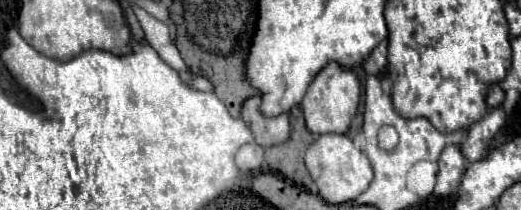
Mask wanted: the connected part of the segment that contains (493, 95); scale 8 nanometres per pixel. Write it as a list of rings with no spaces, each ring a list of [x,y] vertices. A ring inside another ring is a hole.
[[[490,85],[488,95],[486,95],[486,105],[488,107],[498,107],[498,105],[502,105],[502,101],[504,101],[502,89],[498,85]]]

